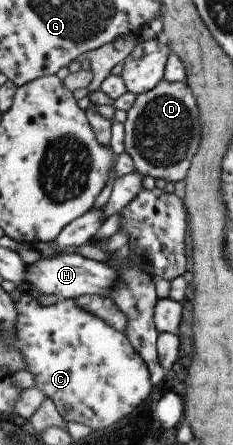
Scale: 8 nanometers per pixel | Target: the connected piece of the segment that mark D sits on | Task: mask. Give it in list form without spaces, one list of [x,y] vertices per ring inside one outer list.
[[[158,81],[150,91],[135,96],[122,123],[122,145],[140,176],[164,179],[172,184],[184,180],[199,145],[199,112],[184,82]]]

